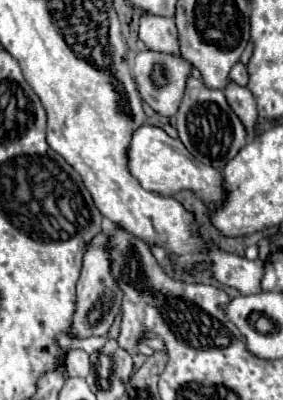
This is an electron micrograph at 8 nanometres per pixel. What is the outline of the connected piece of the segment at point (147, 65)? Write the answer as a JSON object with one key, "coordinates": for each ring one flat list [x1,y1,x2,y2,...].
{"coordinates":[[144,51,144,53,138,53,134,59,134,79,136,79,138,93,140,93,142,101,146,101,162,117,176,115,178,105,184,95,184,85,186,85,188,75,190,75,190,65,184,59,178,59,172,55]]}

